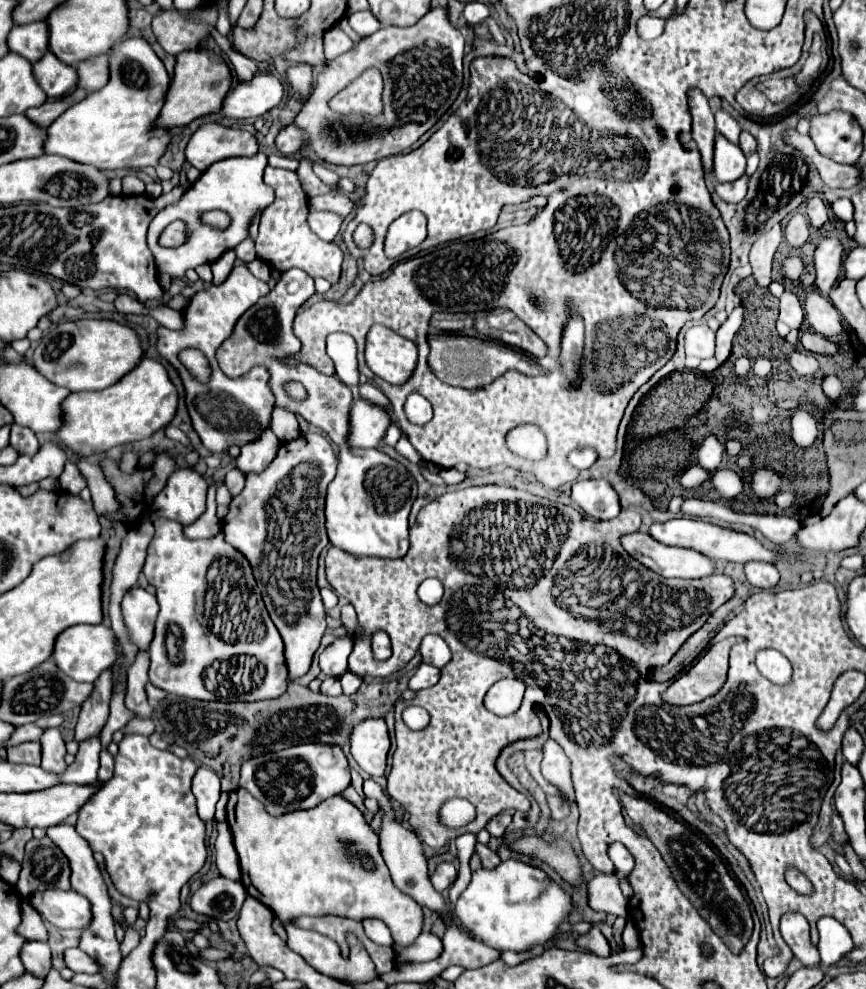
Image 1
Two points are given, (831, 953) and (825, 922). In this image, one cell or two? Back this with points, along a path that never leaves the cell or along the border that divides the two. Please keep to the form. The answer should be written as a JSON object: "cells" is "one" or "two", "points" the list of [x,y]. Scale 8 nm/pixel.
{"cells":"one","points":[[832,938]]}

